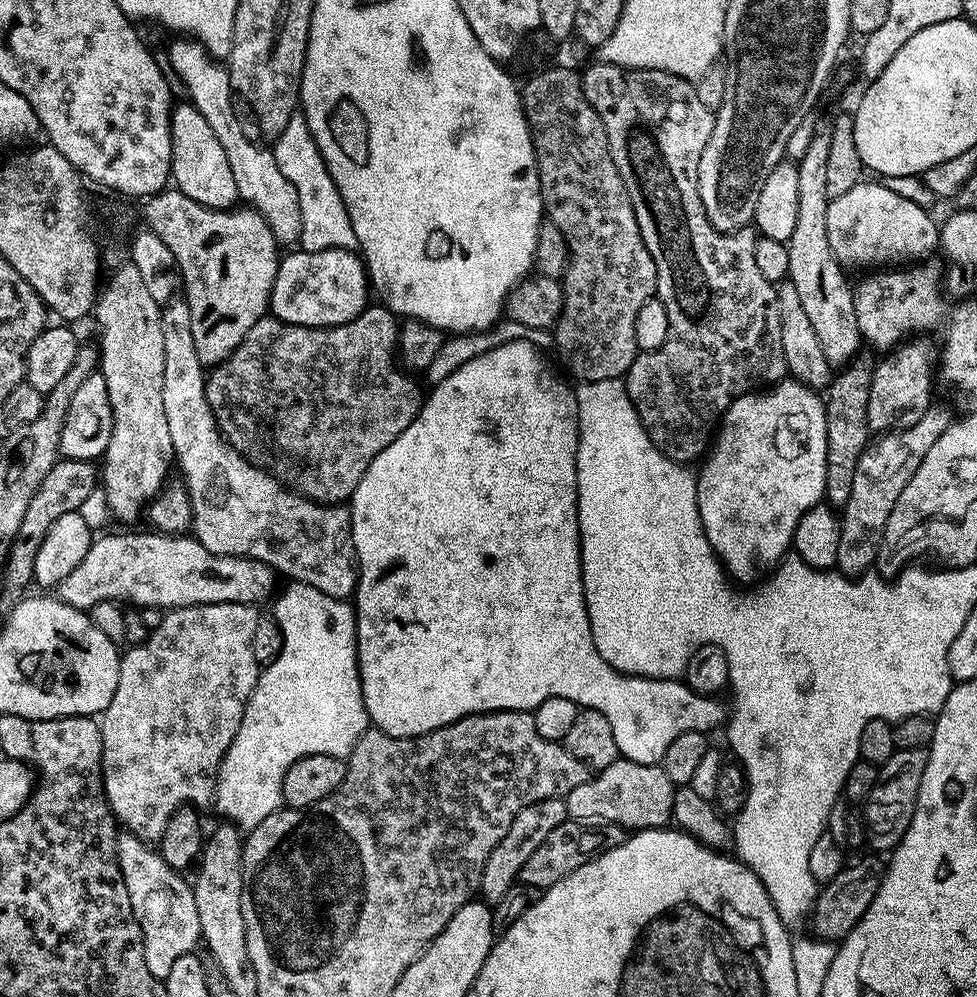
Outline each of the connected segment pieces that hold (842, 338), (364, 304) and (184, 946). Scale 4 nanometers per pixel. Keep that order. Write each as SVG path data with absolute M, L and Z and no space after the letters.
M828 130L817 131L810 146L806 146L806 154L796 164L798 170L798 219L794 221L794 234L790 234L787 240L788 253L790 254L790 266L788 267L787 279L790 285L798 290L802 300L803 309L810 318L811 325L818 336L819 345L826 354L826 358L832 366L844 366L857 355L856 352L862 345L862 337L858 330L858 318L854 314L854 288L844 275L845 269L834 258L834 250L830 250L830 238L828 237L828 213L829 194L827 190L828 163L830 162L830 142L832 133Z
M347 248L292 251L296 252L281 259L274 278L270 312L276 319L294 326L333 328L361 316L369 307L370 277L363 259L355 251Z
M131 834L116 838L116 857L126 882L126 894L130 894L132 917L144 935L144 957L150 974L160 981L170 974L178 958L195 953L201 943L198 906L194 906L192 884L184 881L177 869L171 868L159 851L149 841L139 840Z

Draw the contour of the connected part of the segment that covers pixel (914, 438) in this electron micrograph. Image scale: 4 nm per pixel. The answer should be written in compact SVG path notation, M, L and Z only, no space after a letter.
M930 406L914 426L883 433L877 439L880 441L877 444L876 441L869 443L862 458L858 458L854 486L850 489L850 498L844 503L839 521L840 537L835 567L841 576L859 578L875 565L886 522L890 518L890 510L894 510L894 502L898 502L898 494L906 490L906 482L914 478L914 470L922 466L922 458L926 458L930 446L934 446L934 442L938 442L938 438L942 438L944 431L954 423L954 416L946 409L936 407Z

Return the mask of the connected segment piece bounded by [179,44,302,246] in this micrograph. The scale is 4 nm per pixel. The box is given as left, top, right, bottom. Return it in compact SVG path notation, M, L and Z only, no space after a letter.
M201 44L196 48L196 72L188 72L188 68L184 68L184 75L179 79L183 86L192 91L192 105L200 111L202 118L206 118L206 122L210 122L210 126L214 126L214 134L218 134L218 142L222 142L222 150L226 150L226 159L230 161L230 171L234 174L240 200L247 202L262 214L262 218L274 234L277 245L295 245L302 230L302 210L298 206L298 194L286 178L286 174L278 170L278 162L272 151L267 147L259 148L244 133L244 128L236 117L236 108L232 105L234 93L227 67L219 59L209 56Z

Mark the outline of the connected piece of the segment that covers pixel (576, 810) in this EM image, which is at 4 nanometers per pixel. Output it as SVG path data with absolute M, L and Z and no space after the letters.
M618 758L582 782L582 786L574 786L574 790L563 797L563 802L570 820L618 824L625 830L643 830L663 828L672 820L675 792L676 788L670 778L666 778L659 763L639 764Z

